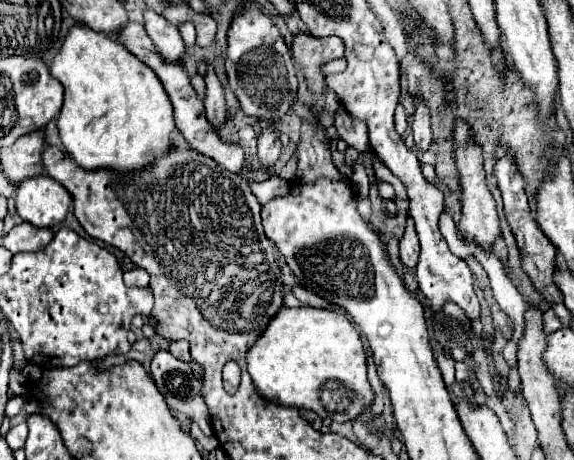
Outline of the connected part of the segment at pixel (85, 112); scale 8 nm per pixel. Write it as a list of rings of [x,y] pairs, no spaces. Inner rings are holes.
[[[76,23],[50,63],[50,75],[56,77],[64,87],[64,105],[56,119],[62,143],[74,161],[84,169],[112,167],[118,171],[136,171],[158,159],[170,149],[170,133],[174,127],[172,103],[148,65],[132,55],[122,43],[110,39],[104,33],[92,31],[90,27]]]

